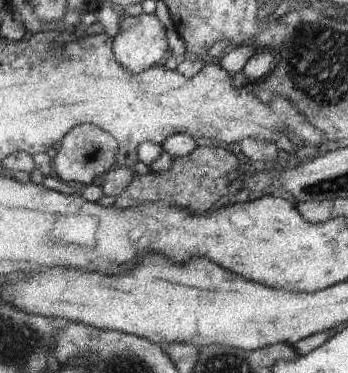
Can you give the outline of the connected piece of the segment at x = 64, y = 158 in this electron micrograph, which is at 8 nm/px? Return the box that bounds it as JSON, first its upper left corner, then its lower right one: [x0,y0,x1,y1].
[52,125,118,185]

